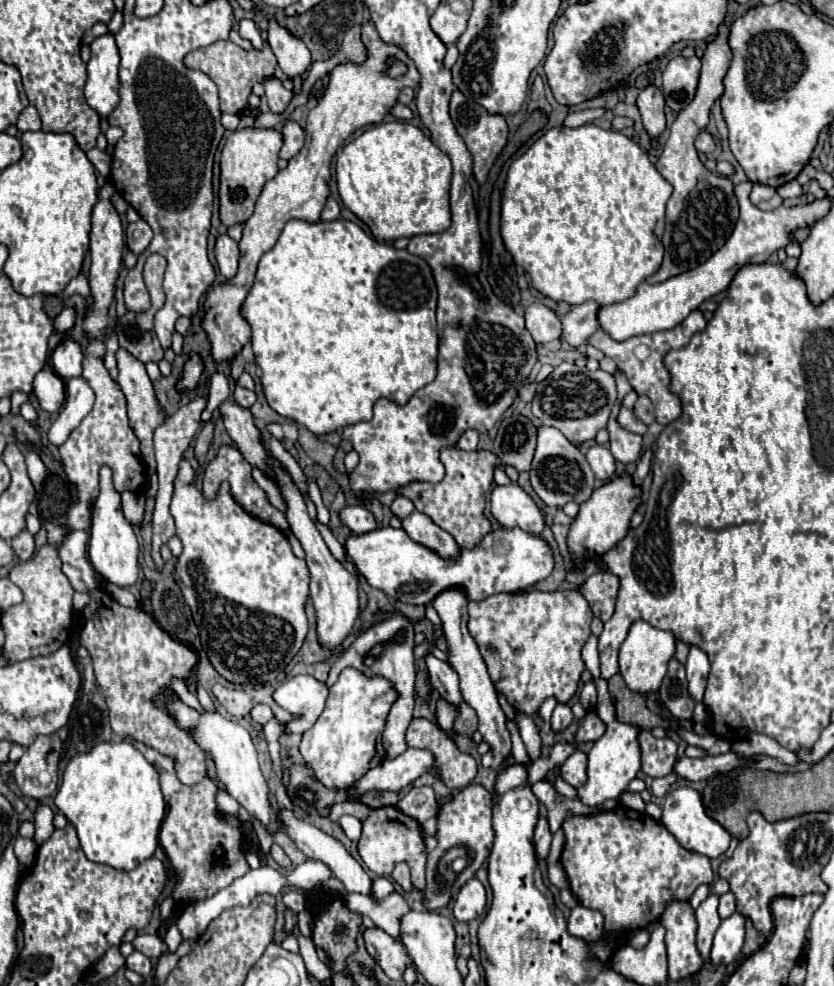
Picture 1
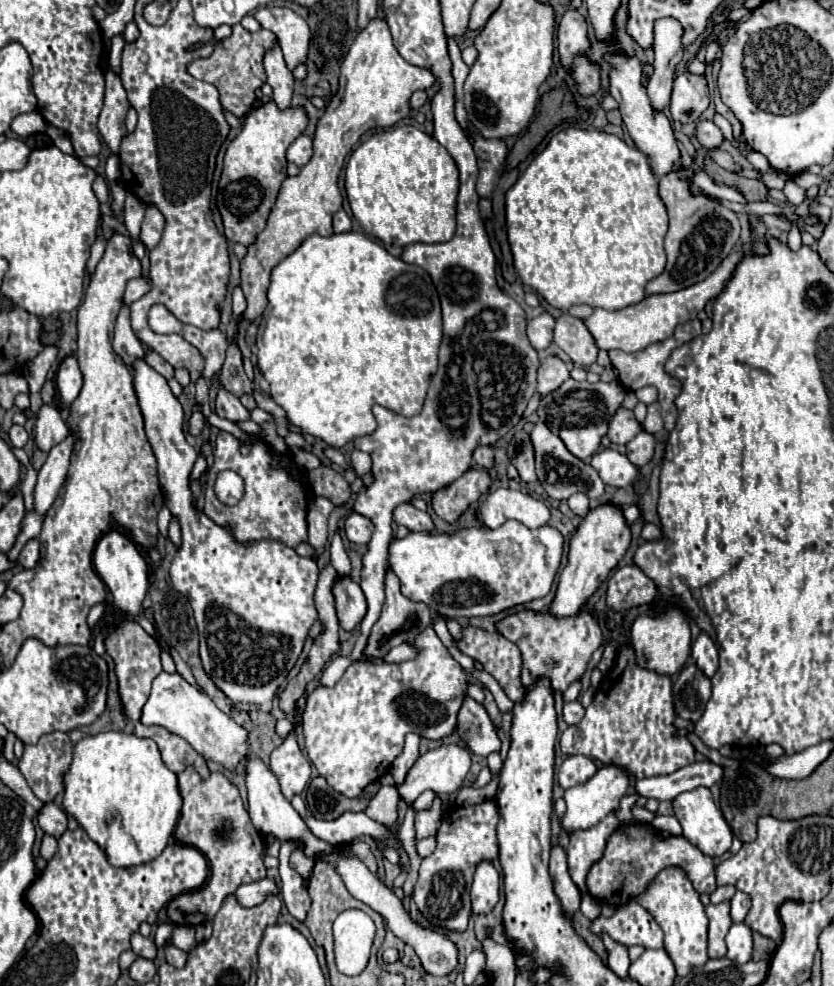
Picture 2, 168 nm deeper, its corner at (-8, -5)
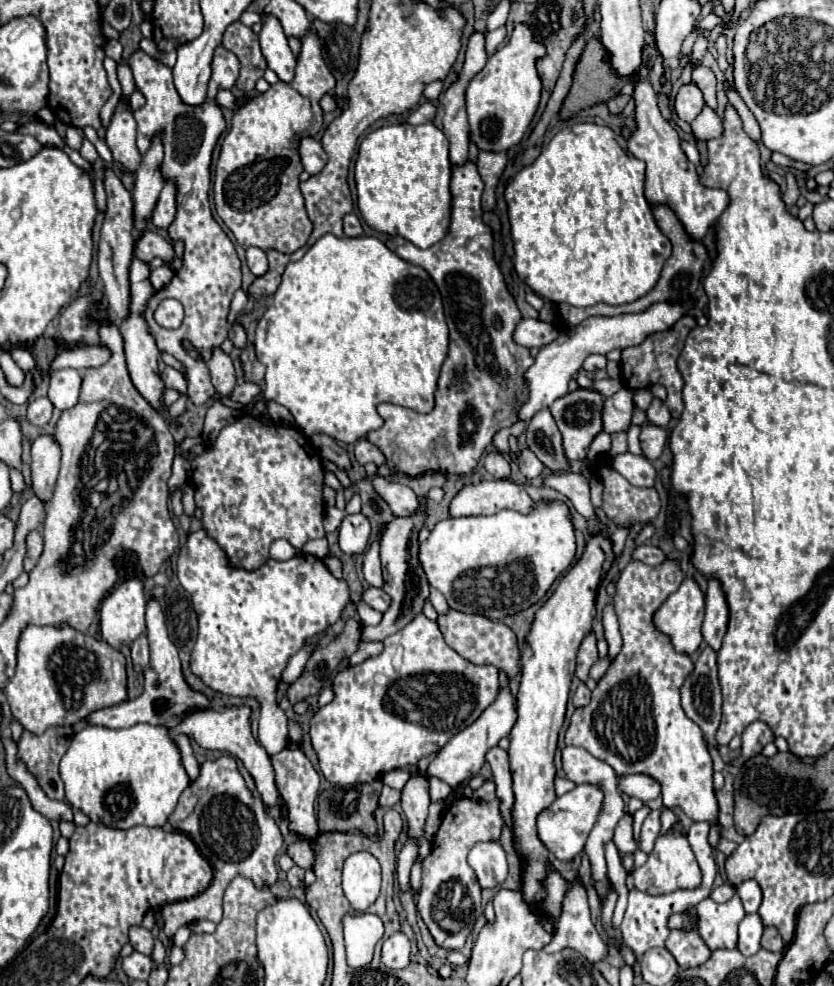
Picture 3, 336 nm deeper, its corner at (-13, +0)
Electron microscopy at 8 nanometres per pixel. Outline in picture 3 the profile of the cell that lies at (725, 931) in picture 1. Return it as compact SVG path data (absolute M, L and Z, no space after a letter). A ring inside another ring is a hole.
M759 913L747 915L739 925L739 945L737 949L743 955L755 955L761 949L761 935L763 935L763 923Z

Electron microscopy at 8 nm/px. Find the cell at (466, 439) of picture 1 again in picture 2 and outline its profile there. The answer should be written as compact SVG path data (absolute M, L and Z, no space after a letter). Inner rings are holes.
M478 446L476 450L474 450L474 462L478 464L478 466L482 466L482 468L490 468L492 466L492 462L494 462L494 452L492 452L492 448L490 446Z

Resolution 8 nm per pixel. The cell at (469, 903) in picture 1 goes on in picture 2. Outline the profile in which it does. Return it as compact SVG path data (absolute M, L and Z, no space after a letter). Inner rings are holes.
M490 862L478 864L476 874L474 874L474 884L470 890L474 914L490 914L492 912L492 908L498 902L498 886L500 886L500 878L498 878L496 868Z

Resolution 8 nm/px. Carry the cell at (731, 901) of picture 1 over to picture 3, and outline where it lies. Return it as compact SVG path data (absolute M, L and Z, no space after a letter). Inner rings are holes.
M745 881L737 887L737 895L743 901L743 907L747 913L755 913L761 905L761 887L757 881Z

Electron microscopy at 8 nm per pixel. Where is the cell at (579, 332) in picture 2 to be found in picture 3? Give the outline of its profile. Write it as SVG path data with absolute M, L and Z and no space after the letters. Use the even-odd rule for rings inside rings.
M591 355L591 357L585 359L583 369L585 369L585 371L597 371L597 369L603 369L605 363L607 363L607 359L605 359L603 355Z

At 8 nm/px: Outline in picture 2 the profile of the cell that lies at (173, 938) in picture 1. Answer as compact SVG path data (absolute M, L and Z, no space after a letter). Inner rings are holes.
M174 926L172 932L172 944L184 952L190 952L198 942L196 942L196 930L192 926Z

